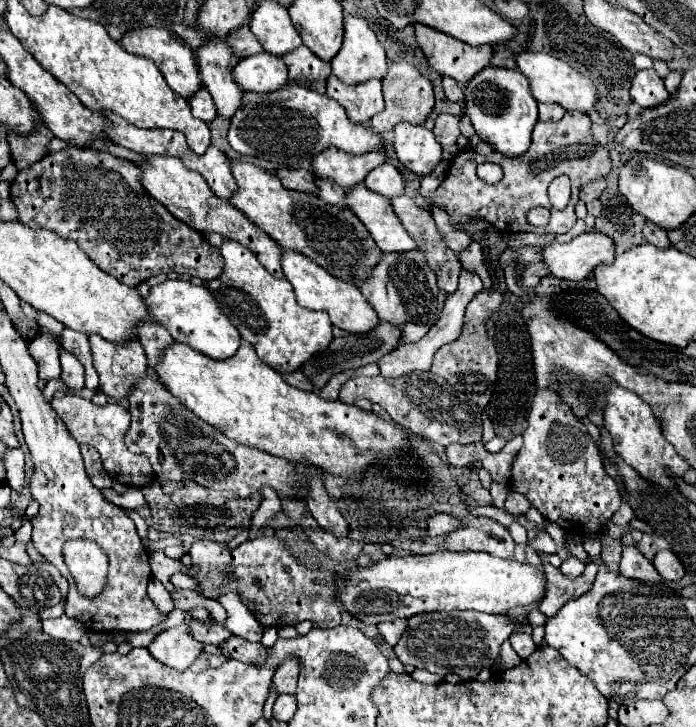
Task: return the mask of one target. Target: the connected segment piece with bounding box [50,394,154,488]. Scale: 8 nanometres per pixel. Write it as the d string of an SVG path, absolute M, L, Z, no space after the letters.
M72 394L54 398L50 402L50 406L58 414L58 418L64 422L66 430L78 444L88 444L98 450L98 454L102 458L102 466L112 480L126 484L126 486L138 486L138 488L144 488L154 482L154 472L152 472L152 466L148 464L148 458L132 454L124 444L124 436L130 426L130 414L124 406L120 406L120 404L96 406L90 400L84 400L84 398L72 396Z

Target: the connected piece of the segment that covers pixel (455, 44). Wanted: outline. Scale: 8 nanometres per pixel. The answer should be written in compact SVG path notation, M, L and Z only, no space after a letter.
M416 24L416 40L428 64L440 74L466 84L492 60L492 46L468 46L444 32Z

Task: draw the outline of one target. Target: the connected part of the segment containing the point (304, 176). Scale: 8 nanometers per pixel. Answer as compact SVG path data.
M280 168L280 170L272 170L272 174L276 174L280 178L280 182L282 182L284 188L300 190L300 192L310 192L310 194L316 194L318 192L318 188L314 184L312 172L308 172L304 168L298 168L298 170Z

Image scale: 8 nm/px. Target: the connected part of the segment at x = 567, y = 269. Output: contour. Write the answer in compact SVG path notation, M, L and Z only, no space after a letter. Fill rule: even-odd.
M584 232L566 244L550 244L542 250L542 260L550 268L550 274L566 280L584 280L598 264L612 264L616 256L616 244L602 232Z

